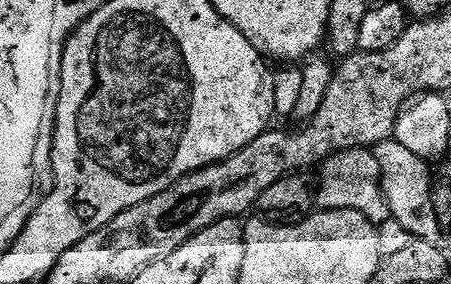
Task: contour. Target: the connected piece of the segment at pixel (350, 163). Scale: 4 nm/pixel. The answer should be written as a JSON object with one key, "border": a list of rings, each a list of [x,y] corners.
{"border":[[[354,148],[340,151],[331,155],[321,164],[319,173],[321,179],[319,177],[315,190],[315,204],[319,210],[352,209],[354,212],[362,213],[371,224],[378,227],[380,251],[383,258],[400,253],[405,246],[411,243],[413,236],[408,234],[398,221],[390,218],[391,210],[388,209],[387,199],[383,195],[382,174],[373,150]]]}

